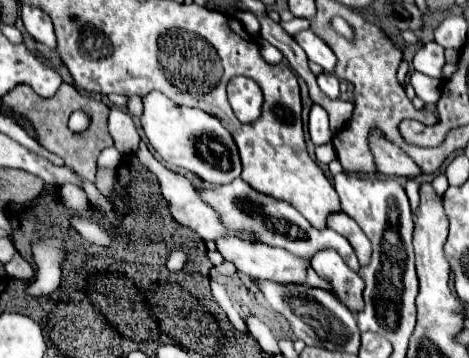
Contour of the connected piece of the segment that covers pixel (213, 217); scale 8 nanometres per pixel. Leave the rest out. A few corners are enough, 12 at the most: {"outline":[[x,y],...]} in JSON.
{"outline":[[145,142],[135,154],[157,176],[173,218],[203,240],[225,230],[183,174],[165,168]]}

